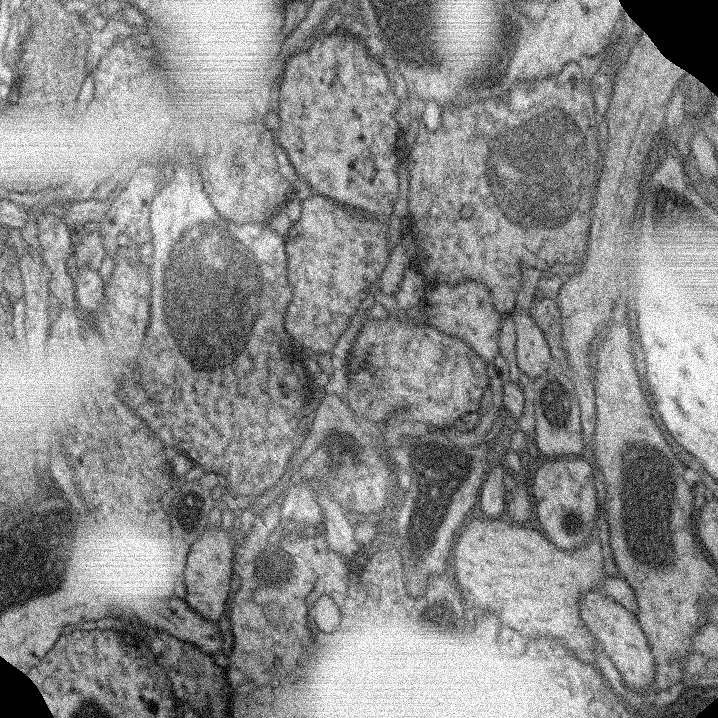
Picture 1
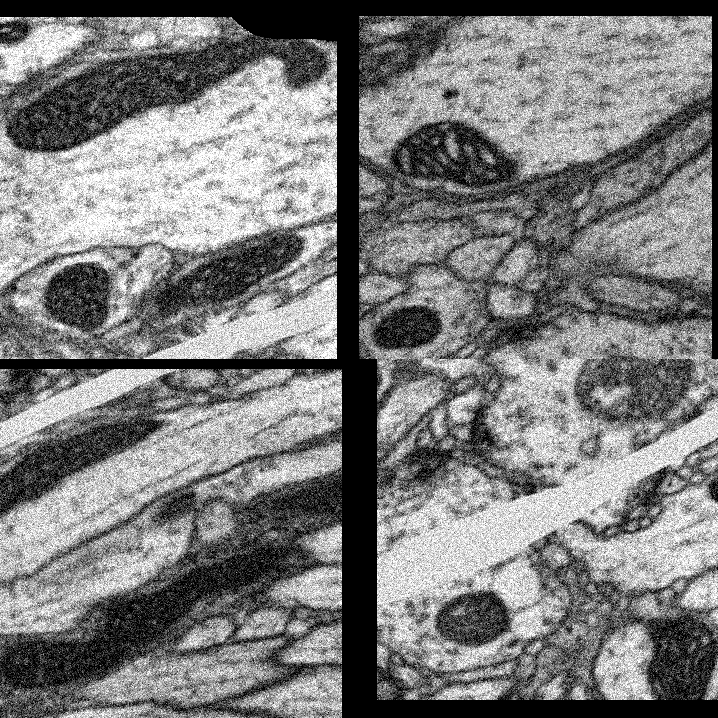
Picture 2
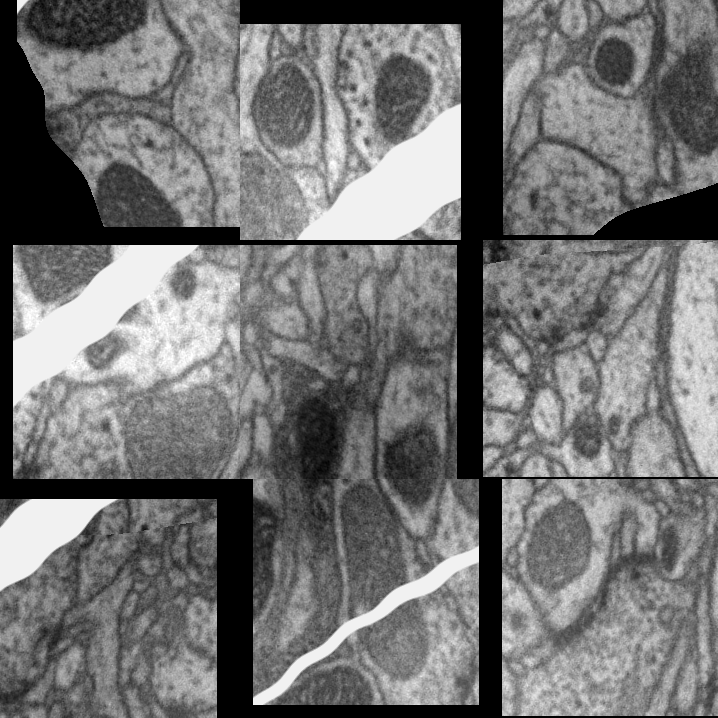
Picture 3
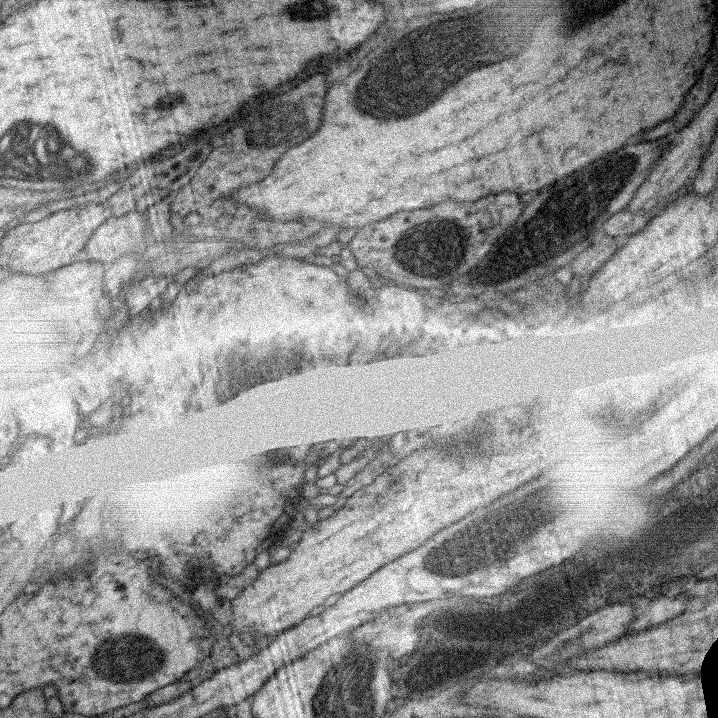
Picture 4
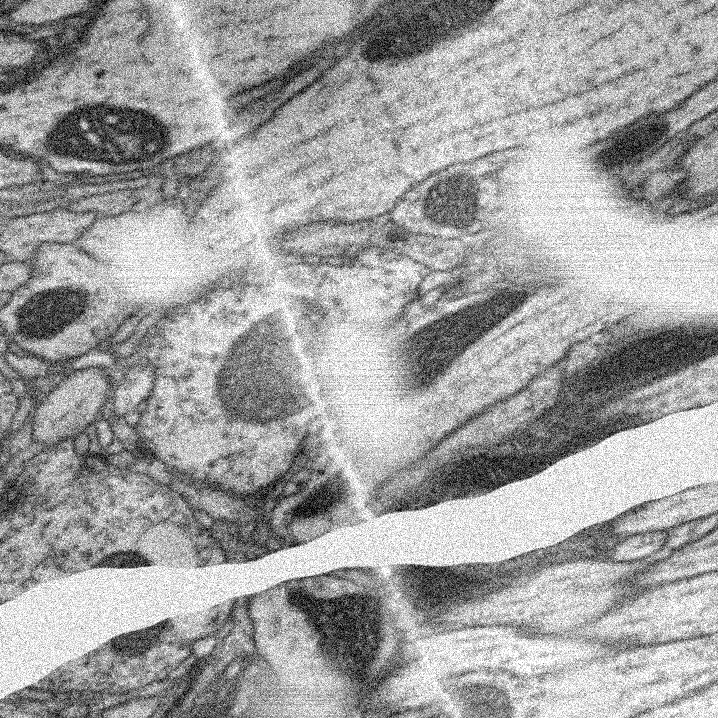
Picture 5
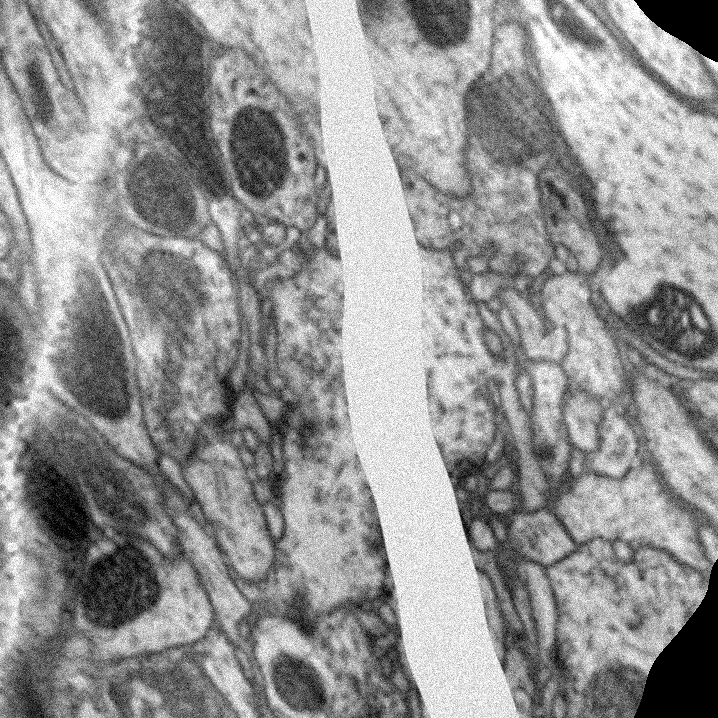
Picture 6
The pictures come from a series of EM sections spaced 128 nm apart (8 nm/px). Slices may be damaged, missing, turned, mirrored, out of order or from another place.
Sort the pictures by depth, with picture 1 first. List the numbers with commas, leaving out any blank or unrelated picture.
1, 3, 6, 4, 2, 5

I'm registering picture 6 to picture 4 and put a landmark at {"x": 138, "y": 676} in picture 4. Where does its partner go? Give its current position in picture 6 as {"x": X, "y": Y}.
{"x": 287, "y": 690}

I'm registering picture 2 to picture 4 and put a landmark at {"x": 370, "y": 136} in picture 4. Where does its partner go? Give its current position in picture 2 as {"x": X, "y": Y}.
{"x": 31, "y": 164}

